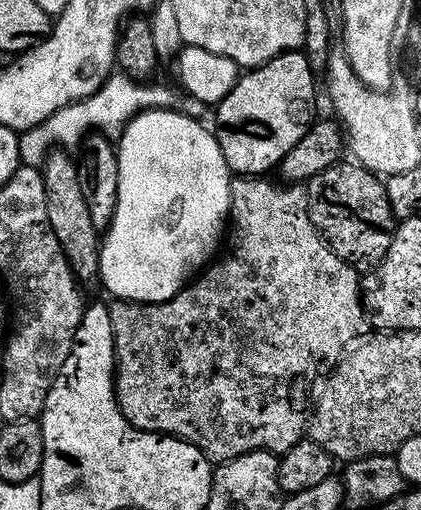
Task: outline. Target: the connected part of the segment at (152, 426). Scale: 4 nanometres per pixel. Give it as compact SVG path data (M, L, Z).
M238 175L230 183L228 219L231 223L227 228L229 249L225 253L224 251L220 253L221 261L219 256L216 262L210 263L196 279L186 284L180 292L176 292L170 300L158 304L138 304L114 299L109 304L111 330L117 351L113 388L117 391L117 405L121 408L121 413L129 424L140 428L142 432L160 432L167 436L178 436L180 440L194 444L211 462L234 460L235 457L248 452L267 451L280 454L291 450L291 446L300 442L307 432L305 376L315 375L320 370L321 364L336 365L346 349L362 335L360 332L365 328L365 320L367 324L363 287L361 288L360 282L357 281L359 273L356 268L338 258L337 253L331 251L328 244L321 239L321 233L309 217L309 198L306 189L297 182L276 184L269 179L273 178Z

